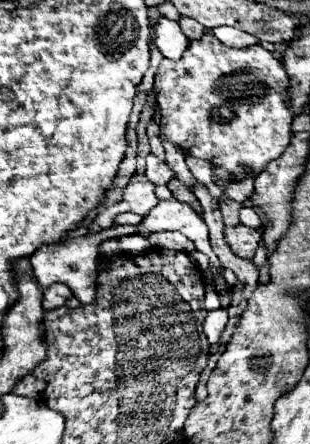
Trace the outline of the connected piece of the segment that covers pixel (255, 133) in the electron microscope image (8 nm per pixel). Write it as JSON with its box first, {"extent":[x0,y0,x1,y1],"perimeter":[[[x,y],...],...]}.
{"extent":[153,32,293,182],"perimeter":[[[205,32],[199,40],[189,40],[189,46],[179,60],[163,58],[155,74],[153,90],[157,92],[161,108],[161,142],[171,142],[183,154],[207,160],[215,168],[227,170],[231,174],[229,182],[257,178],[259,172],[275,160],[275,156],[281,156],[283,148],[291,142],[293,110],[289,98],[289,76],[283,70],[283,62],[259,44],[231,48],[219,42],[211,32]]]}

